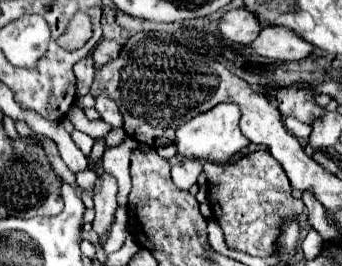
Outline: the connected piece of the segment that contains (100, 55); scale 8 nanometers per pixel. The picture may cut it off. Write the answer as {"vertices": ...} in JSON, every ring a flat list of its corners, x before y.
{"vertices":[[101,40,97,44,97,48,93,50,93,60,95,60,95,66,99,68,101,64,107,64,111,60,115,60,119,56,119,50,121,46,115,42,115,40]]}

